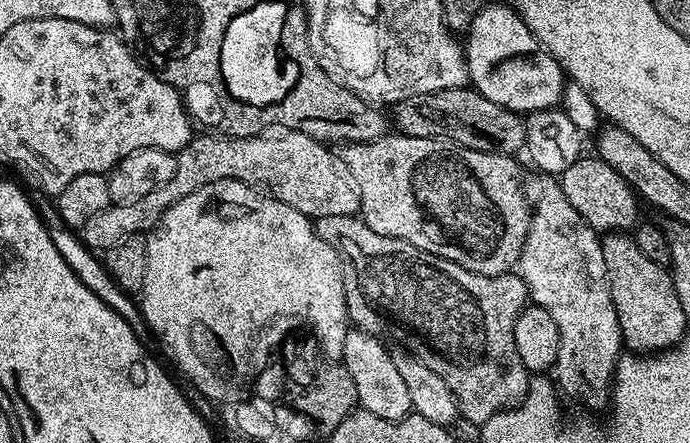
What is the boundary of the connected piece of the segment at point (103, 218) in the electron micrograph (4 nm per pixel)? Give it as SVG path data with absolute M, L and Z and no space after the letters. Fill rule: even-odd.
M265 128L254 136L226 136L223 134L193 135L181 152L175 153L174 178L158 190L138 198L138 202L109 204L102 214L94 214L90 222L79 229L85 247L103 250L130 238L146 234L160 221L164 211L178 198L186 198L195 188L219 180L241 180L278 198L309 218L318 216L355 216L360 211L360 191L350 166L343 155L336 156L327 143L302 134L293 128ZM332 151L332 152L331 152Z

